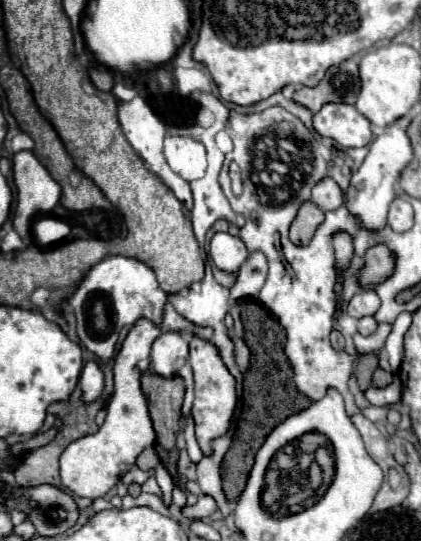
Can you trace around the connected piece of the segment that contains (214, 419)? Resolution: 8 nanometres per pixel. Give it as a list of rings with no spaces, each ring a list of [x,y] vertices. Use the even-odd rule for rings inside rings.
[[[191,337],[189,357],[193,367],[193,377],[195,377],[195,403],[193,403],[195,435],[203,455],[209,457],[213,437],[225,435],[231,427],[231,419],[237,407],[237,387],[235,387],[235,377],[229,373],[229,369],[225,369],[219,349],[211,341],[205,341],[201,337]]]

